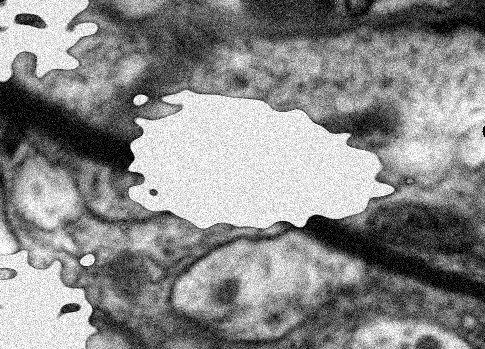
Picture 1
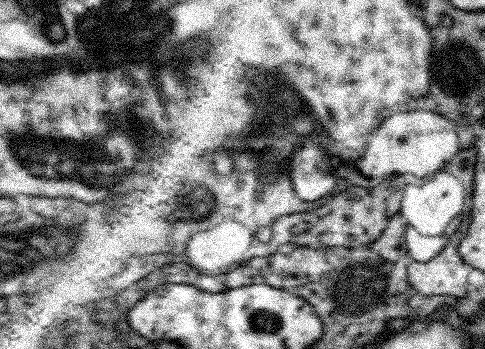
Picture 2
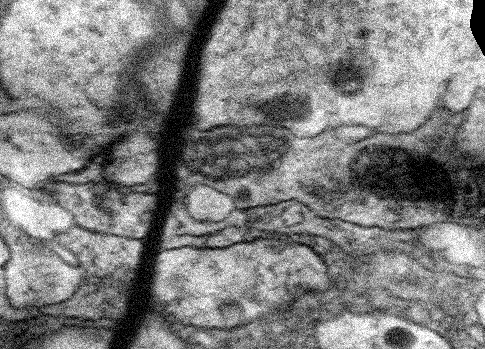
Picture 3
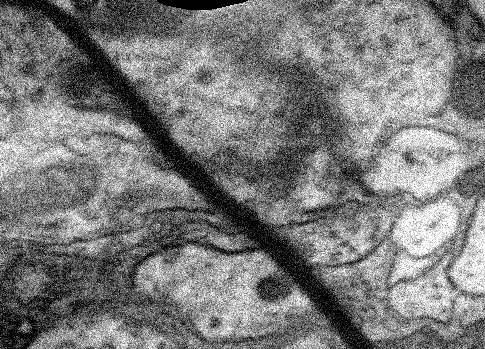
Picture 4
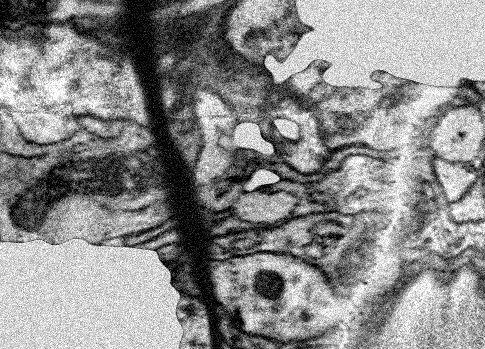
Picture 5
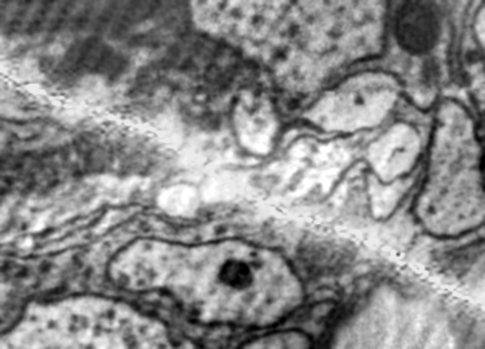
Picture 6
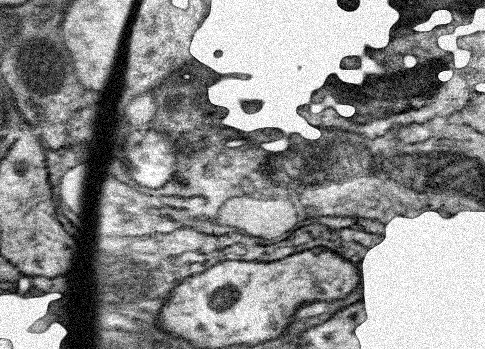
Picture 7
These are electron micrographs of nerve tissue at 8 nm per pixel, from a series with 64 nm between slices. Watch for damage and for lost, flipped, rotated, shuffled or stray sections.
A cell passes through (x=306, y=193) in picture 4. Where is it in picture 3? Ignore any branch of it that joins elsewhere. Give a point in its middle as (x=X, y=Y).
(x=132, y=162)

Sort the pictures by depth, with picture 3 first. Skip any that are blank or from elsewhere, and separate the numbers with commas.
3, 1, 4, 2, 7, 6, 5

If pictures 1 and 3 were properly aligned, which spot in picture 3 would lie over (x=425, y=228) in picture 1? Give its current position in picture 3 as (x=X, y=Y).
(x=406, y=173)

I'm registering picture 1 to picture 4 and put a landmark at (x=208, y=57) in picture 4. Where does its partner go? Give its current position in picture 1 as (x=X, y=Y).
(x=235, y=61)

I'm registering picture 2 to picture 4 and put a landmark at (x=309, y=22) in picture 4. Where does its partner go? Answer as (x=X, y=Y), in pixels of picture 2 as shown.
(x=284, y=20)

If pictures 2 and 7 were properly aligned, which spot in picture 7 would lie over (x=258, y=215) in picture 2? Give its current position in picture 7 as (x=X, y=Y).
(x=213, y=193)

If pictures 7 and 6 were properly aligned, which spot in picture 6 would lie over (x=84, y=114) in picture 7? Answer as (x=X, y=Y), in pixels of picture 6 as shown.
(x=394, y=77)

